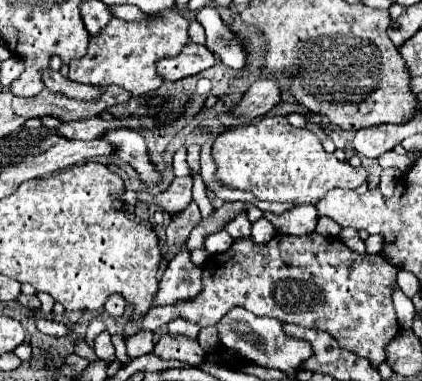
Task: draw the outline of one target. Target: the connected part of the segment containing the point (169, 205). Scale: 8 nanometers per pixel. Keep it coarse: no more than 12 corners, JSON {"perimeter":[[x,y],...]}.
{"perimeter":[[174,178],[162,194],[148,192],[148,204],[168,214],[192,202],[192,178]]}

